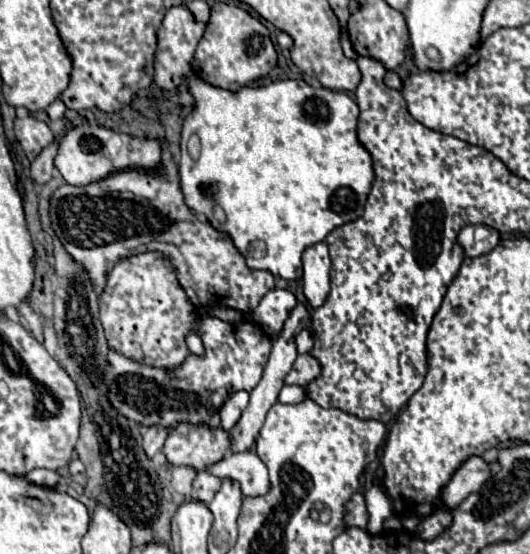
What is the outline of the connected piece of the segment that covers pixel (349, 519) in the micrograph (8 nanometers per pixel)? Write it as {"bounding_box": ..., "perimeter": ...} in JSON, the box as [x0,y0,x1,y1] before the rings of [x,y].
{"bounding_box":[344,493,368,529],"perimeter":[[[354,493],[350,497],[350,501],[346,503],[346,509],[344,509],[344,523],[346,527],[360,527],[360,529],[366,529],[368,527],[368,509],[366,509],[366,503],[364,503],[364,495],[362,493]]]}

